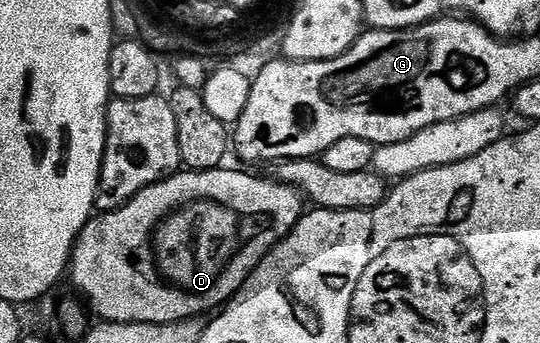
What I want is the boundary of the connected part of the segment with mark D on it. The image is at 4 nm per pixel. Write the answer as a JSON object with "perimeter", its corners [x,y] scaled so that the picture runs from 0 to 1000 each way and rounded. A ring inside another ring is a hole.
{"perimeter":[[[419,490],[376,504],[331,499],[281,545],[267,545],[230,603],[169,630],[130,741],[126,819],[130,808],[152,851],[150,875],[172,921],[176,913],[191,939],[222,945],[319,945],[372,927],[378,918],[372,913],[417,892],[446,843],[472,778],[563,630],[563,577],[550,551],[513,522],[491,528]]]}

